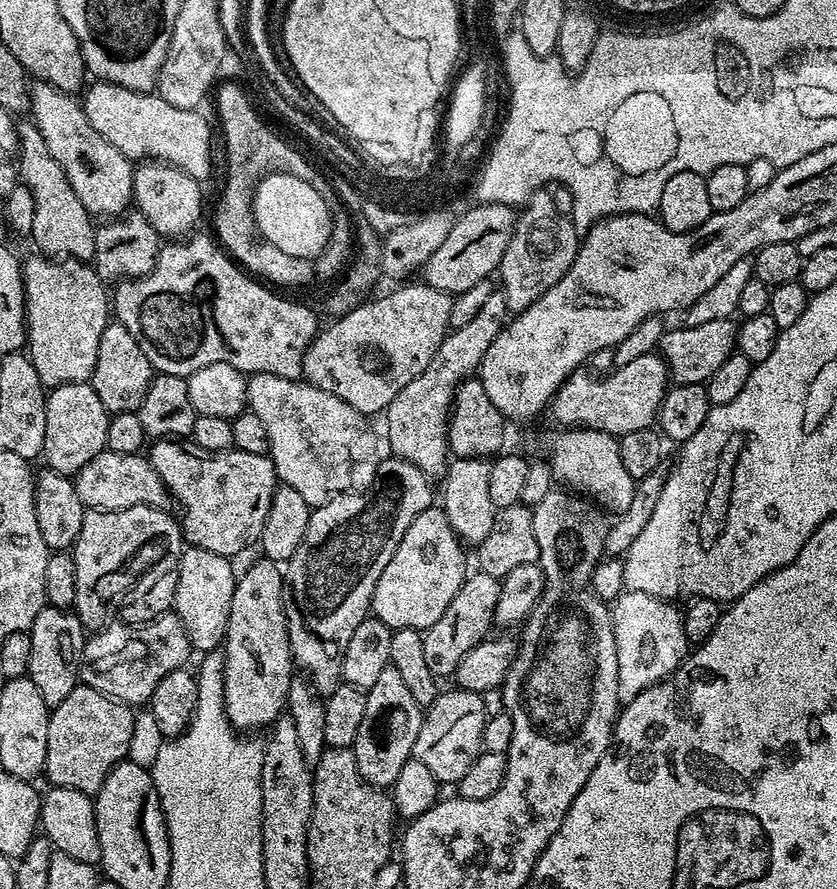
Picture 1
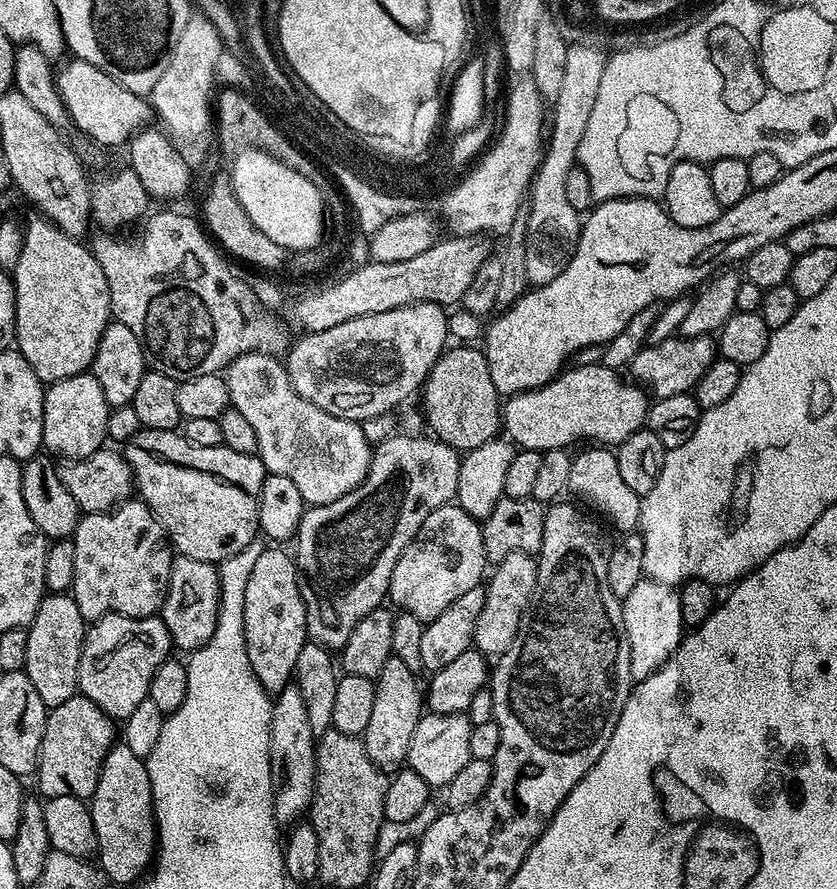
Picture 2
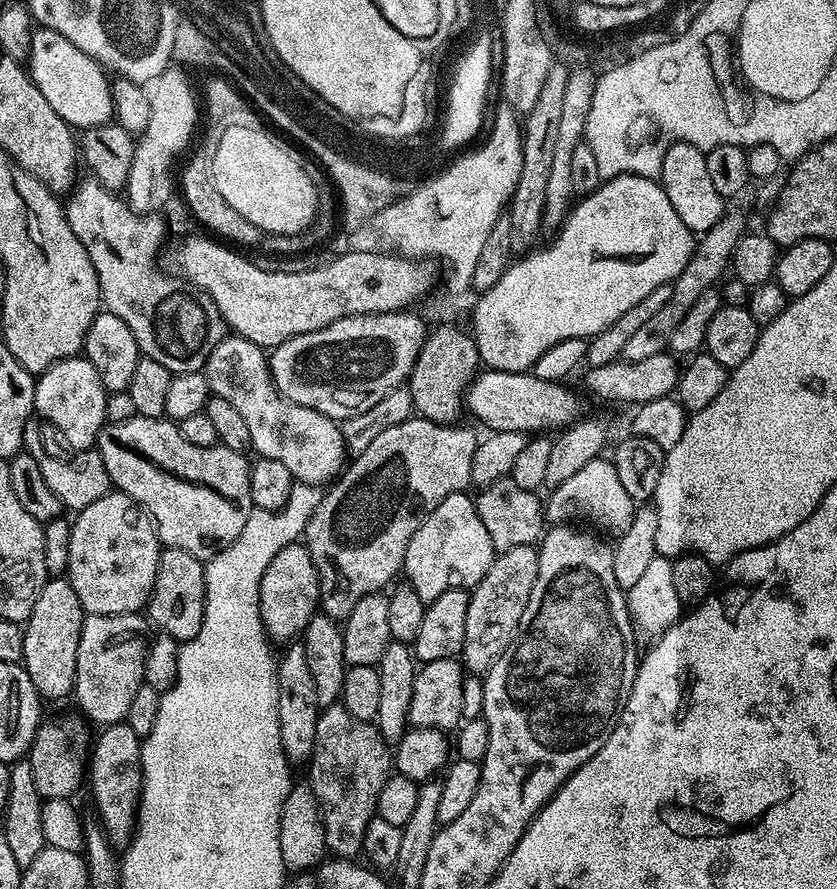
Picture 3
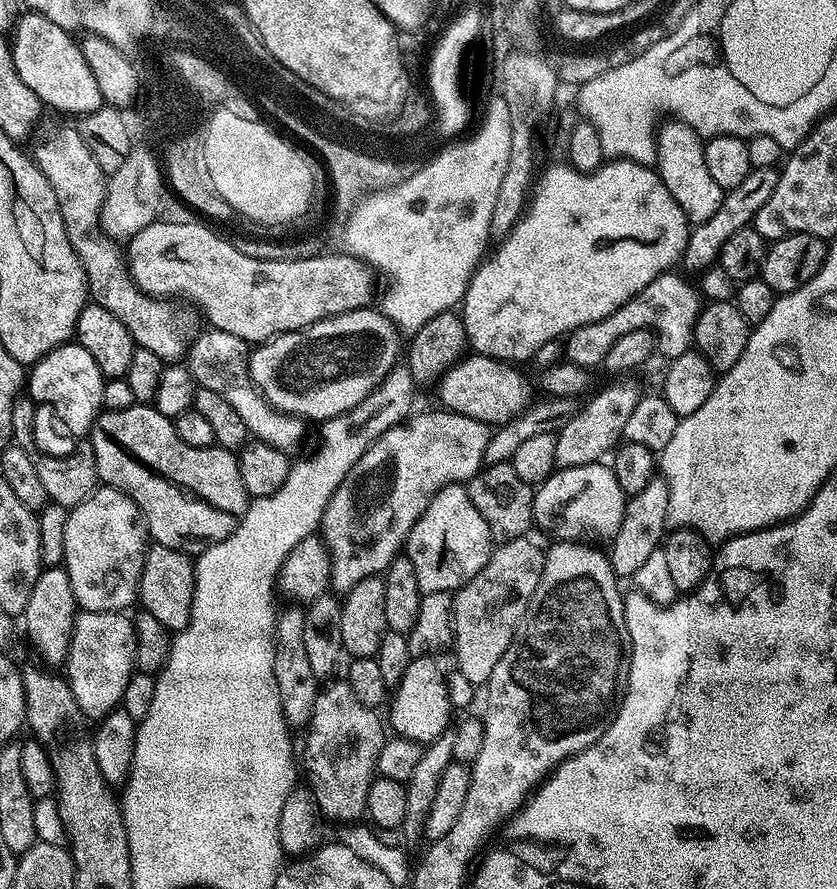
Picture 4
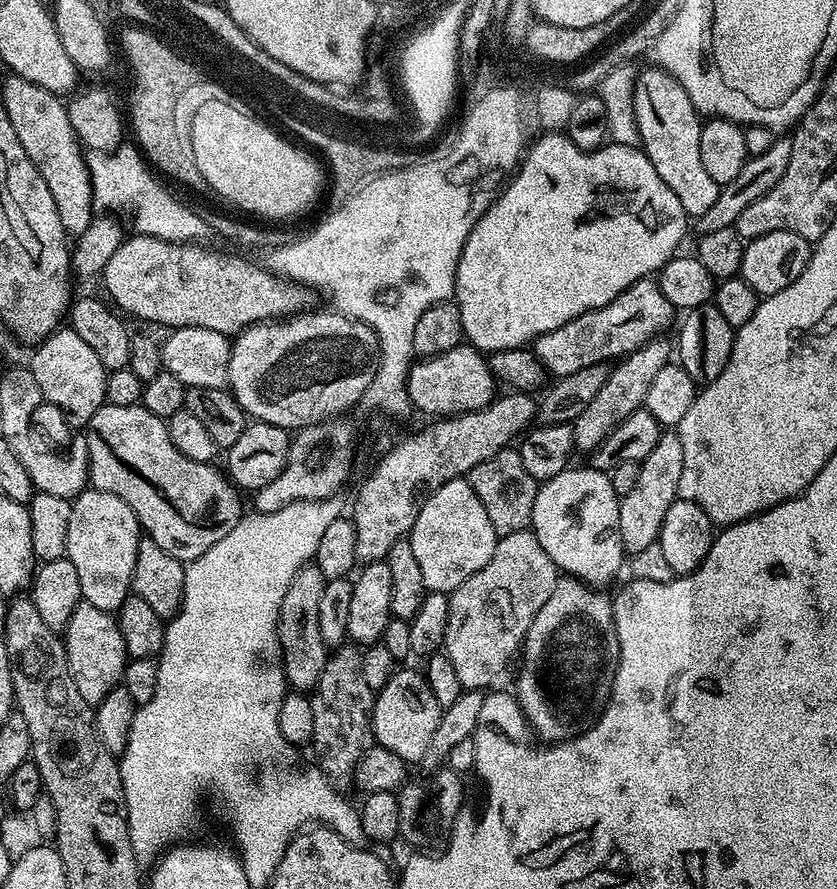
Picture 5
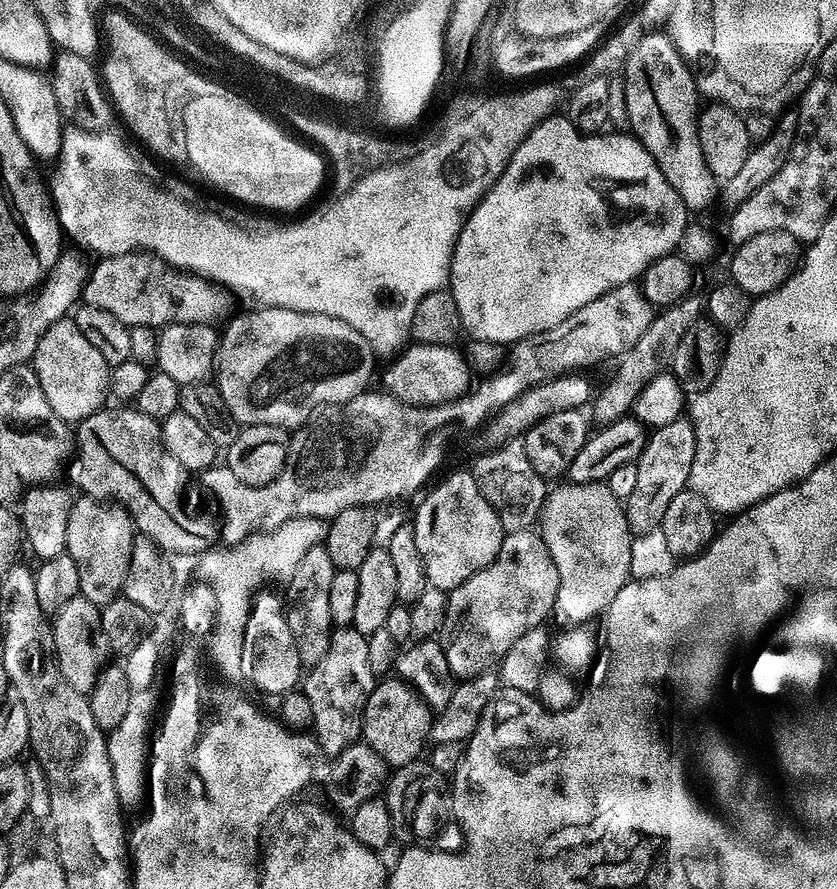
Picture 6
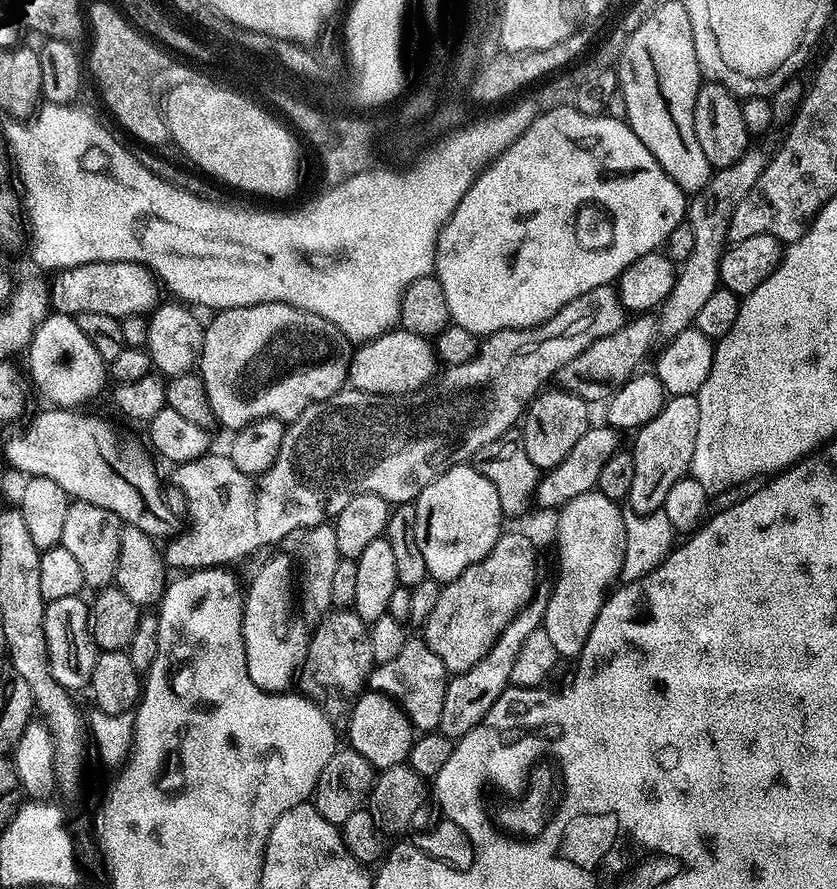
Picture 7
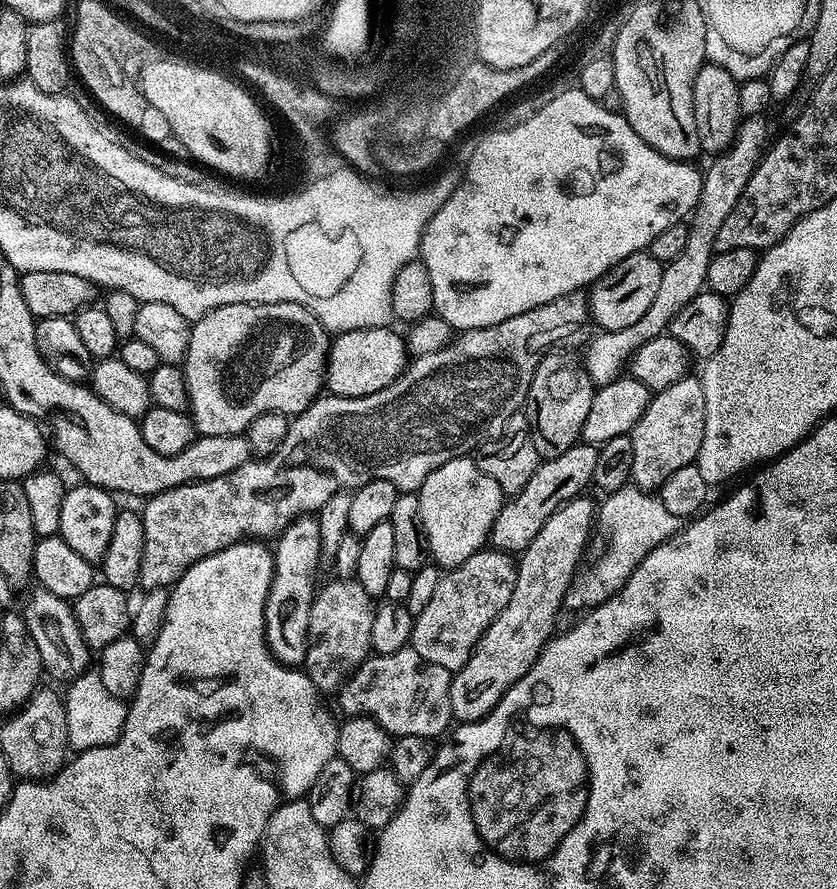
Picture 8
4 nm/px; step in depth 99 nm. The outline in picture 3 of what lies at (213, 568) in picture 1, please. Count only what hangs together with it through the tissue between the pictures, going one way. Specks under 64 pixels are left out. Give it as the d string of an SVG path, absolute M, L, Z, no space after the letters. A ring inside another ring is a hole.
M164 548L158 558L158 574L154 578L152 598L146 605L146 612L151 623L155 627L157 624L163 635L178 642L194 638L194 634L202 630L202 618L206 610L204 566L205 561L199 560L194 554L186 554L186 550L177 548Z

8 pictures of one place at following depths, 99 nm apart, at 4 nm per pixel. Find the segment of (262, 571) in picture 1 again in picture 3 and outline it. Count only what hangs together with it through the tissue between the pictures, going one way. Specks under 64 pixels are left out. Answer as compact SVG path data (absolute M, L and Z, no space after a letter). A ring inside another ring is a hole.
M303 543L288 544L274 556L274 562L266 566L260 587L260 613L269 641L280 646L295 641L303 633L304 627L318 614L320 608L320 579Z

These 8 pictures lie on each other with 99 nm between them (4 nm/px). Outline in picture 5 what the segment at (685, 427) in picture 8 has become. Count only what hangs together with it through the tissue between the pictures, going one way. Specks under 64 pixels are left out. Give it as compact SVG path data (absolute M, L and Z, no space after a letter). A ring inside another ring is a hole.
M665 431L658 438L658 446L646 454L644 460L639 461L638 482L634 485L634 490L630 494L620 497L620 513L618 514L618 530L620 531L620 540L624 544L625 553L635 554L646 550L646 546L657 543L660 539L662 530L662 518L666 518L666 510L680 495L678 482L682 478L682 442L675 431Z

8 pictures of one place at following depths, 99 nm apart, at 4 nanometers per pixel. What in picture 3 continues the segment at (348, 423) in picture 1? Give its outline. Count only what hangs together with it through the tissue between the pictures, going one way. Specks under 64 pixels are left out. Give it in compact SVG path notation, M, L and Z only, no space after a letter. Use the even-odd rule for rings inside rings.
M225 335L224 340L214 346L202 371L208 379L209 393L226 398L226 402L238 409L239 416L250 430L257 457L265 456L284 463L293 481L301 484L324 486L341 475L346 464L343 427L326 414L298 406L284 397L272 381L272 369L265 349L241 336Z

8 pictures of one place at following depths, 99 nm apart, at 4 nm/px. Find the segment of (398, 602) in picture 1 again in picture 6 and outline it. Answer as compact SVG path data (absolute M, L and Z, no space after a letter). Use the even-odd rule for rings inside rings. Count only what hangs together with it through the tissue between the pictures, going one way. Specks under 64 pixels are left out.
M471 471L452 472L420 505L416 508L416 517L411 521L414 526L414 542L418 546L418 554L422 554L422 562L426 566L426 578L429 585L443 592L453 592L466 578L473 576L478 570L490 566L498 554L505 538L505 530L494 506L482 494L475 476Z

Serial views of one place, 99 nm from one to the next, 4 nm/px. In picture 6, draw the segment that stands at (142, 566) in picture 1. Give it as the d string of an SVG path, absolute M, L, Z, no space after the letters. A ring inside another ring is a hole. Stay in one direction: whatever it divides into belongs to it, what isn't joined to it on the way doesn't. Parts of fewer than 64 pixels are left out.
M81 495L73 499L70 523L66 526L67 556L74 558L78 566L80 595L90 603L103 606L121 595L126 582L126 570L130 570L132 543L138 535L125 508L115 502L96 500Z

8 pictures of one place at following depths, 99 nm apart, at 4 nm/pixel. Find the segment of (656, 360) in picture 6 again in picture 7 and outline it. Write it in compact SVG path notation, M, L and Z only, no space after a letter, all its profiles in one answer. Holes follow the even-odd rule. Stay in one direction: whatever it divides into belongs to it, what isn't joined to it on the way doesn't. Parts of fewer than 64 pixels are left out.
M760 144L749 146L734 162L734 166L726 166L713 171L711 178L702 186L702 190L691 193L686 213L686 223L694 230L694 250L690 250L690 258L679 265L676 274L676 285L672 287L670 294L661 305L658 319L660 321L660 336L671 338L682 334L682 330L693 327L698 318L699 311L710 294L721 287L720 283L720 259L724 256L724 250L728 244L728 227L730 218L734 218L734 210L738 210L738 202L746 198L746 194L762 178L762 170L766 170L770 159L770 148Z

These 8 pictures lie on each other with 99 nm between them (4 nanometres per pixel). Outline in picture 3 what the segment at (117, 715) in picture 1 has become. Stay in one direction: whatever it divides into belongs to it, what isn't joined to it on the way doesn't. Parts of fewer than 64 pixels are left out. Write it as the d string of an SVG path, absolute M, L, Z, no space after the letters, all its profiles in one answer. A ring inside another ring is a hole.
M75 715L60 716L57 720L45 719L27 754L30 770L34 770L34 786L38 786L38 794L44 800L67 800L75 797L80 783L83 780L85 783L86 765L90 760L89 725L83 715Z

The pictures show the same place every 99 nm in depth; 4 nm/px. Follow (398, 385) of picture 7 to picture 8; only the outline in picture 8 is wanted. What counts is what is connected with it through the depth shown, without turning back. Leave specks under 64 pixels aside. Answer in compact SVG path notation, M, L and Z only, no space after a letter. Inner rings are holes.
M391 327L359 328L341 332L331 341L328 349L326 388L333 396L362 398L386 390L404 372L410 360L403 335L391 332Z

